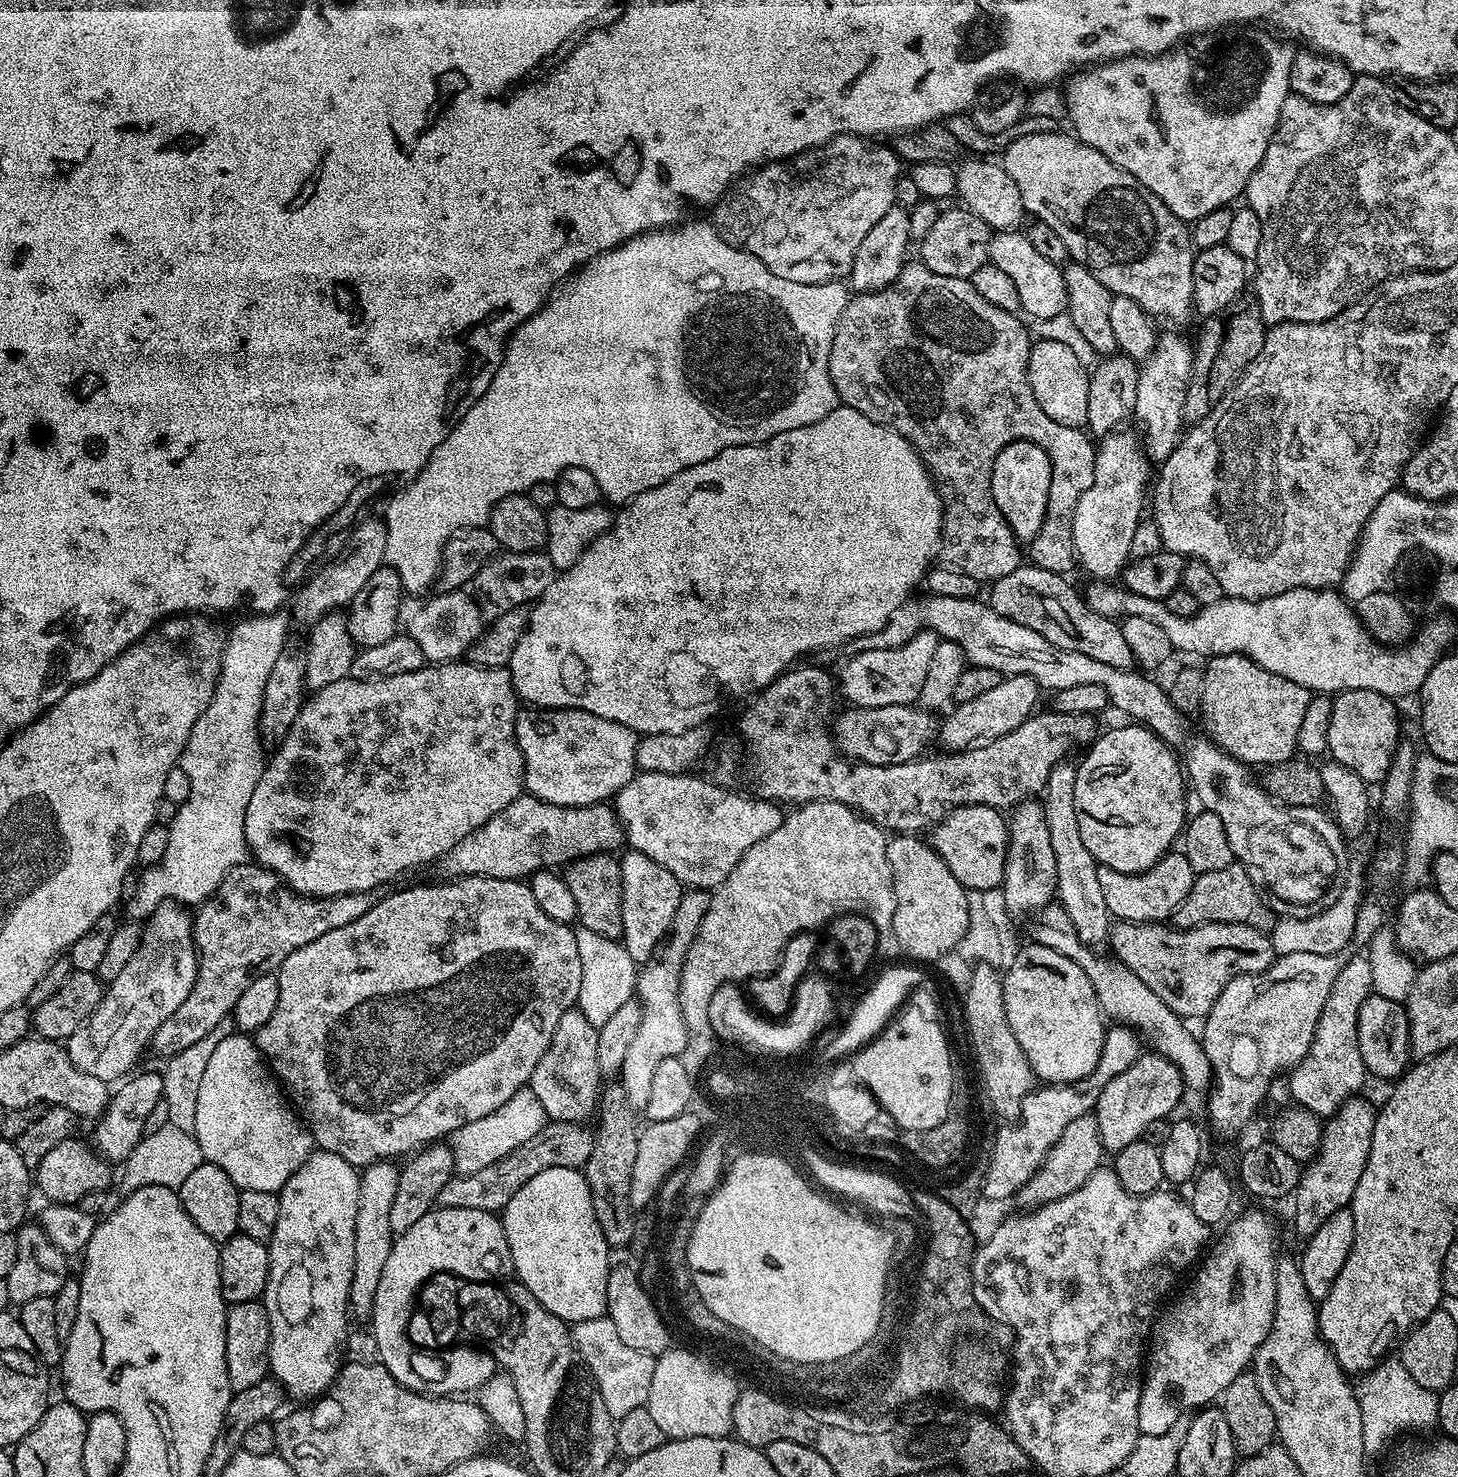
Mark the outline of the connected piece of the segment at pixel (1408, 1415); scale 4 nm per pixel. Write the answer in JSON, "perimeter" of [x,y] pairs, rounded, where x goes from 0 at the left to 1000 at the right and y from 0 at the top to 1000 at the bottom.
{"perimeter":[[[950,919],[932,932],[929,938],[931,952],[934,955],[934,974],[936,982],[939,986],[944,986],[957,972],[962,970],[974,970],[986,963],[986,946],[973,938],[970,933],[962,925],[959,919]]]}

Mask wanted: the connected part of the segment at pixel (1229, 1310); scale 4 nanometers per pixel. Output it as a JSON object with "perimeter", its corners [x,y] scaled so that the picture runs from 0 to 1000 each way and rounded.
{"perimeter":[[[853,821],[849,823],[842,829],[843,831],[840,840],[834,843],[832,842],[831,848],[830,845],[825,851],[826,856],[824,853],[820,859],[820,865],[815,875],[792,892],[789,912],[786,915],[786,931],[782,938],[781,949],[781,968],[783,972],[800,971],[800,968],[802,968],[809,959],[831,951],[833,945],[834,947],[839,946],[841,938],[844,938],[844,936],[846,936],[846,933],[853,930],[861,921],[862,914],[871,903],[875,884],[875,831],[867,821]]]}

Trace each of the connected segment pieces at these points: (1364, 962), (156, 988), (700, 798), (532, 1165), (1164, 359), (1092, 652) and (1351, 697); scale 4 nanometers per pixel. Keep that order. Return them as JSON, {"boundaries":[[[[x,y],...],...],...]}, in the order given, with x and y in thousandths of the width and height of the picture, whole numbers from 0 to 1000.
{"boundaries":[[[[938,647],[930,647],[928,650],[922,649],[919,653],[919,659],[915,662],[915,666],[912,668],[912,674],[907,681],[898,711],[883,729],[887,745],[896,753],[906,757],[916,756],[927,742],[933,739],[937,726],[934,711],[931,711],[931,684],[942,672],[940,649]]],[[[112,609],[98,624],[96,640],[92,646],[92,649],[89,649],[89,651],[86,651],[86,655],[73,667],[73,671],[69,674],[69,680],[62,686],[60,691],[56,695],[53,695],[53,697],[51,697],[49,702],[45,705],[47,715],[51,719],[51,722],[53,722],[53,724],[59,724],[59,727],[64,727],[64,730],[68,731],[78,733],[77,731],[80,731],[80,732],[82,732],[83,730],[87,729],[94,722],[94,721],[93,722],[93,717],[98,714],[99,709],[101,710],[104,708],[108,695],[111,695],[111,692],[114,692],[114,689],[117,689],[117,687],[119,687],[119,684],[122,684],[122,681],[125,681],[125,678],[128,678],[128,676],[133,668],[133,662],[134,661],[134,638],[132,634],[132,622],[132,618],[127,613],[122,612],[120,609]]],[[[439,523],[422,537],[421,546],[433,576],[449,581],[451,586],[457,586],[473,602],[490,603],[514,573],[534,562],[538,550],[534,544],[519,542],[515,538],[477,525]]],[[[374,760],[372,766],[366,770],[364,770],[364,773],[361,773],[358,776],[355,776],[355,779],[347,781],[347,784],[342,784],[342,787],[339,787],[336,789],[332,790],[331,792],[327,792],[325,795],[320,795],[319,796],[311,795],[309,798],[309,800],[306,800],[306,803],[303,803],[303,806],[300,806],[299,815],[302,818],[333,819],[334,821],[339,821],[341,822],[345,821],[346,817],[350,814],[350,811],[353,811],[353,808],[355,808],[355,806],[358,803],[361,803],[361,800],[364,800],[364,798],[366,798],[366,795],[372,795],[372,792],[377,792],[378,791],[400,791],[402,787],[402,772],[401,775],[401,764],[401,762],[400,760]]],[[[801,225],[794,230],[791,238],[781,247],[781,272],[778,282],[780,285],[782,284],[781,292],[783,296],[783,303],[791,315],[795,316],[800,310],[802,310],[811,297],[811,289],[813,286],[813,264],[818,255],[818,240],[819,237],[816,233],[815,234],[808,225]]],[[[702,381],[693,386],[690,391],[680,393],[680,401],[676,406],[684,416],[715,429],[717,435],[728,440],[739,440],[739,443],[753,445],[753,448],[765,452],[776,452],[779,446],[772,435],[770,425],[763,418],[751,414],[746,406],[741,401],[740,404],[728,391],[727,387],[715,386],[711,382]]],[[[942,467],[920,469],[914,475],[910,511],[920,519],[929,521],[929,524],[931,524],[931,527],[939,532],[944,532],[949,529],[953,521],[955,511],[957,510],[957,505],[962,501],[957,477],[955,472],[949,471]]]]}

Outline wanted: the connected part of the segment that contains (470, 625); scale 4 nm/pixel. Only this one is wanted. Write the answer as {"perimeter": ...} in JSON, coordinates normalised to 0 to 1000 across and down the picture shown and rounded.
{"perimeter":[[[319,399],[300,401],[292,407],[278,421],[279,430],[284,432],[294,449],[309,449],[320,443],[333,425],[330,410]]]}

